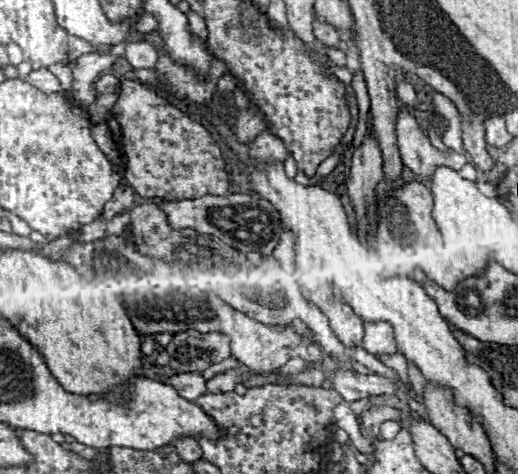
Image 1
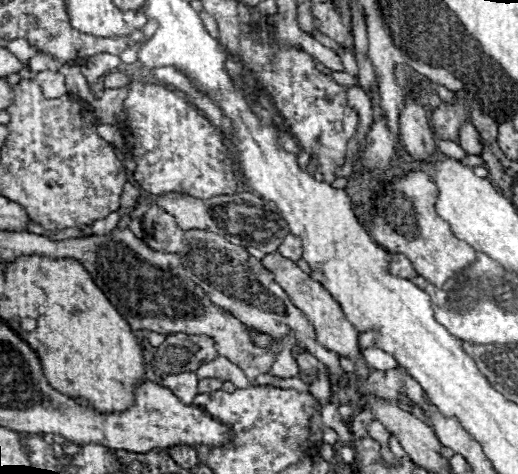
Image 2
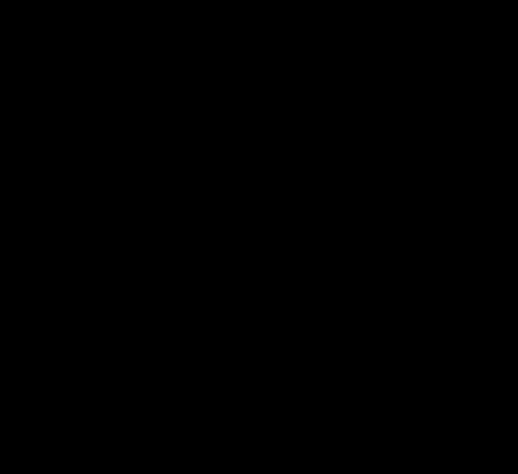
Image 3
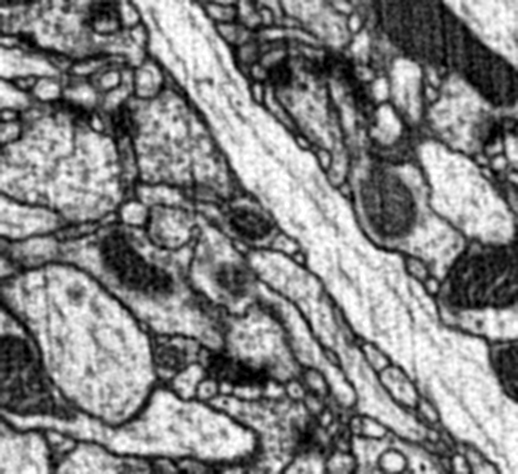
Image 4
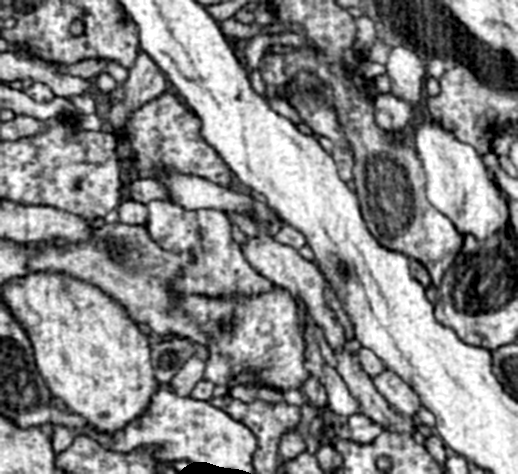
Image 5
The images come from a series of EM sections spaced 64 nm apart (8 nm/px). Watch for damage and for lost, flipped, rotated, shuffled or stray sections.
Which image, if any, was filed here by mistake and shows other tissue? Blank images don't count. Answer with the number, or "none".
none

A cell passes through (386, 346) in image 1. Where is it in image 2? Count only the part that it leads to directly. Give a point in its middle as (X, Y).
(368, 339)

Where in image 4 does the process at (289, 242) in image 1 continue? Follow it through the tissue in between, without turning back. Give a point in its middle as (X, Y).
(288, 246)

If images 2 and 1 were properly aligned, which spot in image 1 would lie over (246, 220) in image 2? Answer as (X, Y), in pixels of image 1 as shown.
(238, 221)

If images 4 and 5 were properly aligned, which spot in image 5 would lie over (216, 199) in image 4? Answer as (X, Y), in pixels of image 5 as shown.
(218, 197)

